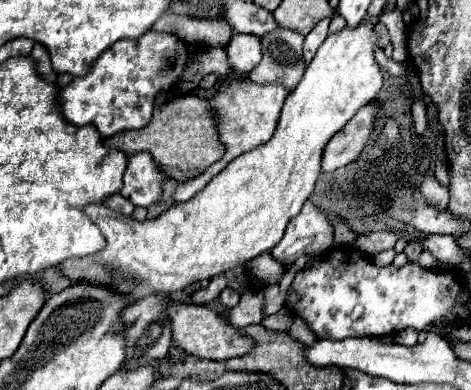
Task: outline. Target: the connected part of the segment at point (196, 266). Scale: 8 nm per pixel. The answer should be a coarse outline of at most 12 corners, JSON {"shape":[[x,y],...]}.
{"shape":[[372,22],[328,34],[266,144],[72,282],[172,294],[274,248],[330,138],[382,88]]}

